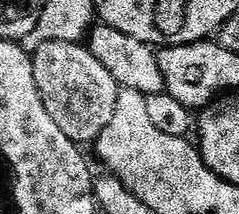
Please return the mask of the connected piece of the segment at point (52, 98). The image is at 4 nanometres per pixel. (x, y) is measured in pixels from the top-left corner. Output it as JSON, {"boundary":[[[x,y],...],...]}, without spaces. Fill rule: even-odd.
{"boundary":[[[45,41],[32,50],[31,56],[43,107],[47,107],[47,115],[55,119],[59,131],[82,147],[88,146],[88,141],[96,142],[115,115],[119,92],[116,79],[88,47],[76,41]]]}

